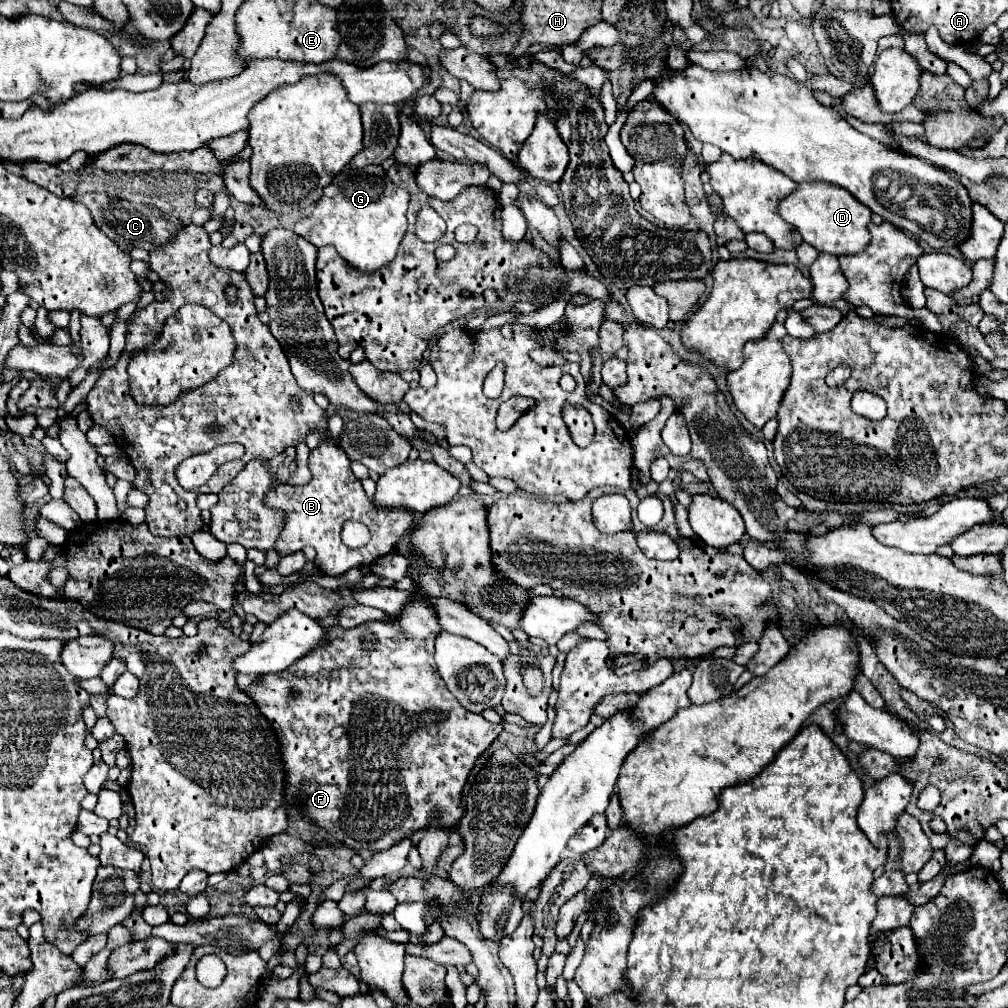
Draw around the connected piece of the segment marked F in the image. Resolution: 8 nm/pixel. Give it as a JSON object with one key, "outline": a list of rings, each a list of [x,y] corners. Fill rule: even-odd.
{"outline":[[[409,600],[405,604],[403,612],[397,618],[393,618],[391,622],[375,620],[375,622],[365,622],[351,630],[333,626],[331,630],[327,630],[327,640],[329,640],[327,646],[315,648],[313,652],[309,652],[307,656],[303,656],[301,660],[297,660],[295,664],[285,668],[283,672],[259,676],[257,682],[253,682],[251,686],[247,686],[243,690],[257,704],[261,714],[269,720],[271,728],[279,740],[279,752],[281,752],[283,774],[285,774],[285,796],[291,800],[293,806],[297,806],[305,814],[307,820],[321,826],[337,842],[345,844],[347,848],[351,848],[355,852],[369,850],[375,854],[375,852],[387,850],[387,848],[395,846],[397,842],[401,842],[403,838],[409,838],[411,834],[415,834],[419,830],[425,830],[433,818],[437,820],[437,824],[441,828],[455,828],[465,814],[465,808],[461,806],[463,786],[465,786],[477,758],[497,740],[497,736],[503,730],[501,724],[491,724],[481,714],[467,712],[455,700],[455,696],[451,696],[451,692],[447,692],[443,680],[439,680],[439,674],[435,672],[435,666],[433,666],[433,652],[435,652],[433,644],[435,644],[435,638],[439,636],[439,632],[441,632],[441,624],[437,620],[437,612],[435,612],[433,604],[427,604],[425,600]],[[291,688],[297,688],[299,696],[291,696]]]}

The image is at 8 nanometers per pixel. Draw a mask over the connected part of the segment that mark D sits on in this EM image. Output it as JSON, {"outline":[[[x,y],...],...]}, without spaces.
{"outline":[[[799,182],[797,188],[785,196],[781,202],[779,202],[779,214],[783,220],[787,220],[789,224],[793,224],[803,240],[807,244],[811,244],[815,250],[819,252],[831,252],[835,256],[841,256],[841,254],[855,254],[855,252],[861,252],[871,236],[867,234],[867,224],[871,222],[871,210],[863,204],[859,204],[859,200],[855,200],[845,188],[837,186],[837,184],[827,184],[827,182]]]}

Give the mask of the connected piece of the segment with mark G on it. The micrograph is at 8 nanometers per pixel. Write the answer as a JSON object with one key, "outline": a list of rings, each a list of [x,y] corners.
{"outline":[[[367,166],[363,170],[343,168],[323,190],[323,198],[317,202],[313,214],[299,220],[293,230],[317,248],[327,244],[335,246],[337,252],[361,272],[373,272],[395,258],[407,230],[407,208],[409,194],[397,188],[381,166]]]}

